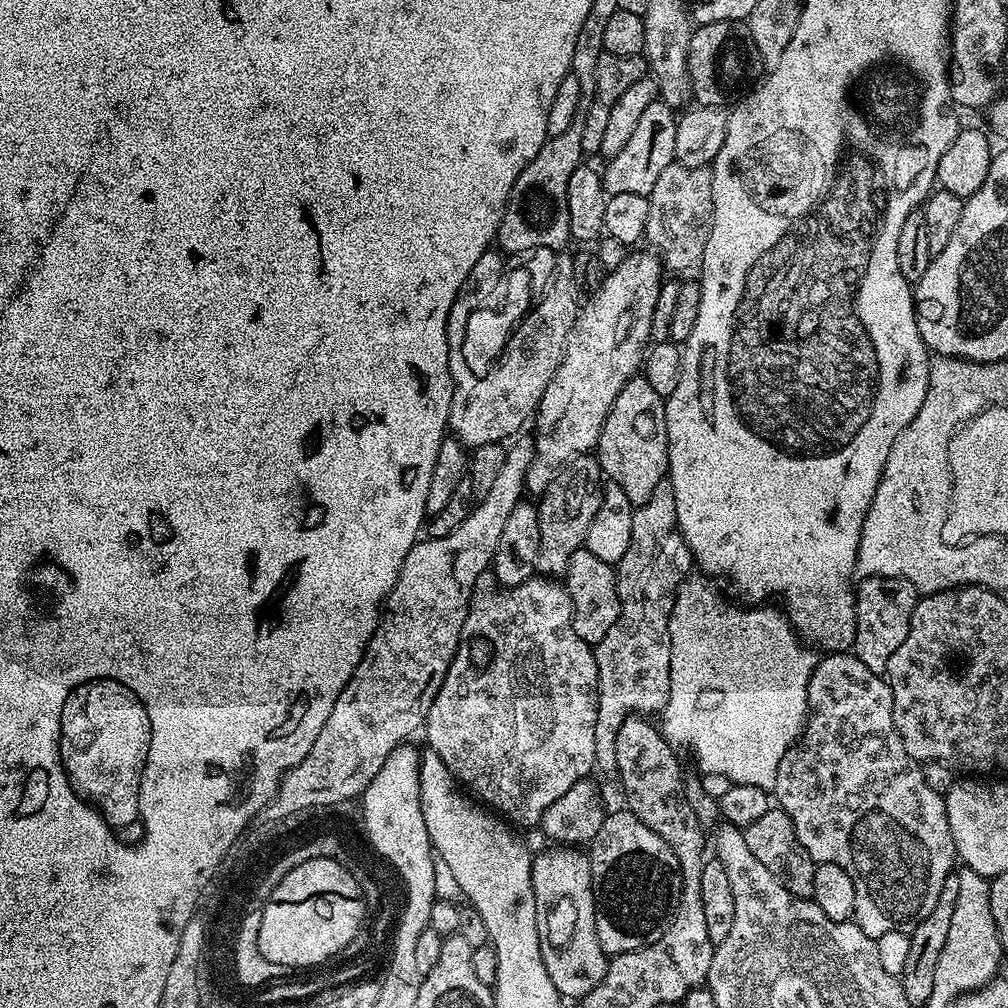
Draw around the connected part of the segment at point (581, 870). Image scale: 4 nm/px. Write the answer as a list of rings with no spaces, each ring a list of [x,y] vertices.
[[[548,846],[545,852],[532,857],[532,885],[536,899],[536,929],[542,950],[542,962],[546,962],[546,974],[560,991],[561,997],[579,998],[590,994],[602,982],[608,969],[609,957],[601,950],[596,933],[596,900],[592,896],[592,861],[576,846]]]

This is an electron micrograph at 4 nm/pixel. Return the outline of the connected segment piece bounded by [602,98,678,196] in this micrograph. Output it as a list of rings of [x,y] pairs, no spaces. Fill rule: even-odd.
[[[657,99],[646,106],[642,119],[638,122],[638,127],[634,129],[634,134],[618,150],[616,156],[607,161],[608,164],[602,168],[604,177],[604,191],[609,196],[614,194],[642,194],[648,196],[654,190],[654,182],[658,182],[662,170],[670,166],[676,158],[674,150],[674,134],[676,133],[677,113],[669,104],[663,100]]]

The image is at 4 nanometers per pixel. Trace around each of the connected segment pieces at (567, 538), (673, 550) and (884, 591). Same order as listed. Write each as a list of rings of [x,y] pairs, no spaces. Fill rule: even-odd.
[[[595,455],[576,456],[557,471],[556,477],[538,500],[540,537],[536,559],[537,573],[548,578],[560,578],[567,572],[574,550],[584,547],[586,530],[590,530],[590,522],[594,522],[594,514],[598,514],[601,491],[602,473],[600,461]]]
[[[664,479],[654,486],[654,494],[646,503],[639,505],[634,511],[634,530],[630,530],[630,546],[626,554],[622,554],[620,563],[615,565],[616,585],[620,599],[618,622],[610,626],[610,631],[602,642],[594,646],[596,665],[598,666],[598,722],[594,726],[595,767],[610,774],[616,772],[615,739],[618,728],[628,716],[633,714],[659,713],[670,694],[670,610],[674,606],[674,598],[678,586],[684,577],[693,571],[692,551],[680,533],[674,502],[674,486],[672,481]]]
[[[866,576],[859,581],[854,592],[856,598],[856,642],[854,655],[860,659],[862,666],[870,666],[870,670],[883,673],[888,667],[894,650],[906,642],[906,634],[910,630],[910,618],[916,609],[918,593],[908,580],[897,576]]]

